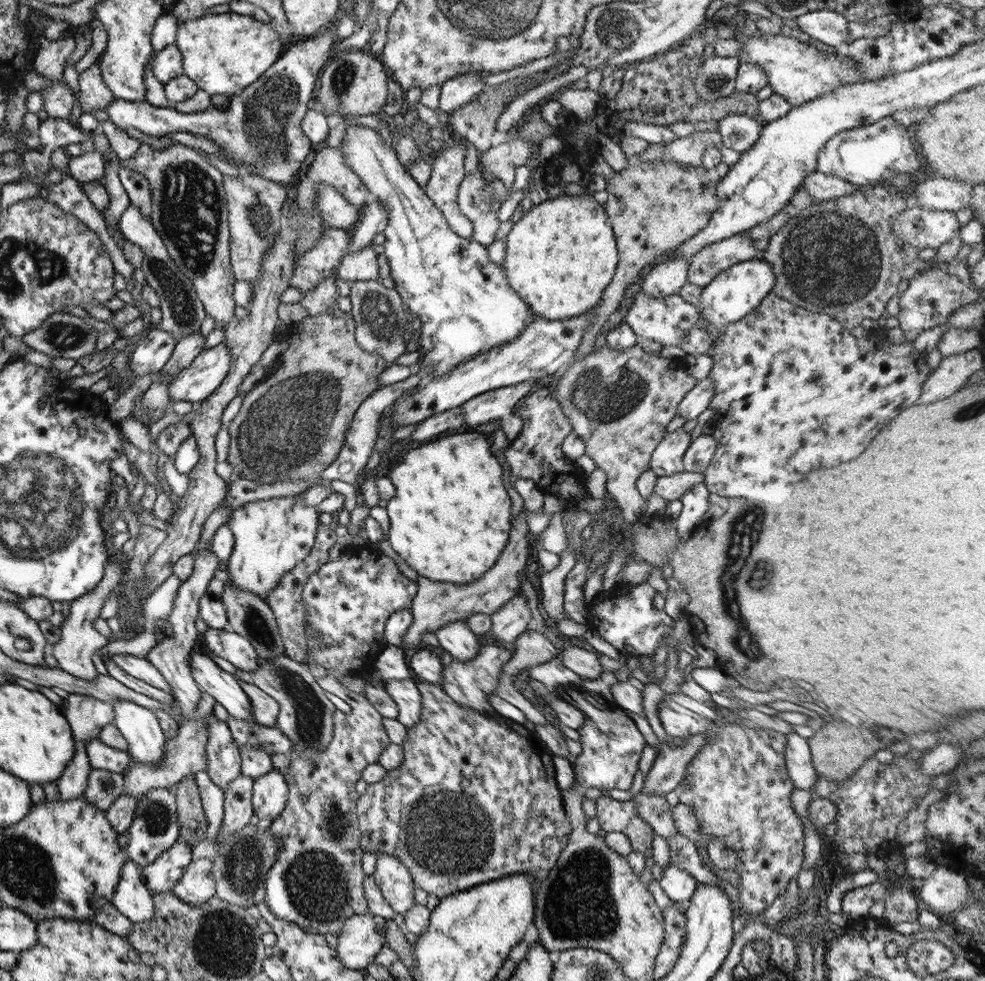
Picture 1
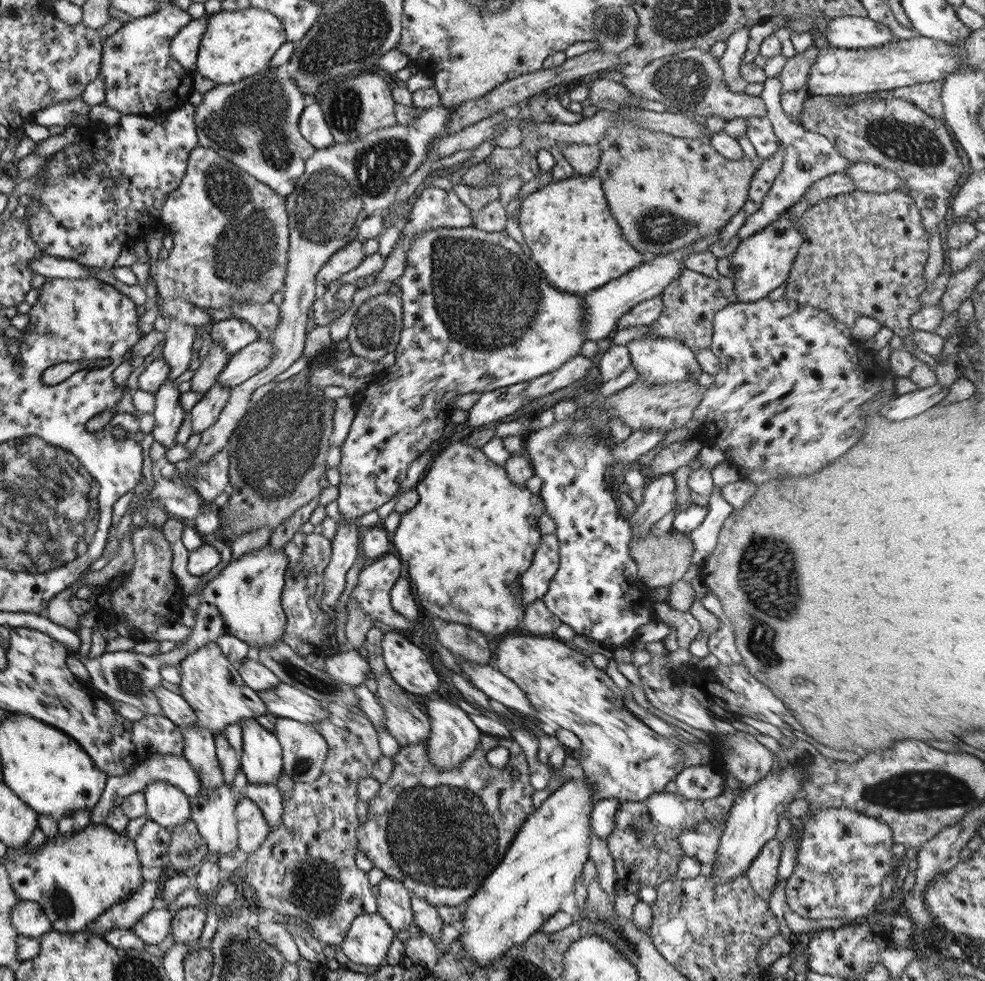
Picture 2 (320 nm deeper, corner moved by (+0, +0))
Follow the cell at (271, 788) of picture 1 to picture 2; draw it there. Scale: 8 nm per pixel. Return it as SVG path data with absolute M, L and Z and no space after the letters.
M247 798L235 805L237 842L236 847L246 855L255 851L269 834L269 827L261 816L259 806Z

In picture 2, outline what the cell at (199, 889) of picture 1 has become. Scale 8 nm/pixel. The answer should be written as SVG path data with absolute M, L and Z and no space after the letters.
M181 907L173 914L171 935L174 943L194 944L201 935L205 912L196 907Z

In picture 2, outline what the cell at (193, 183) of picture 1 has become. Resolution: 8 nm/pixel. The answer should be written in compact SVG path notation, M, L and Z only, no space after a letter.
M212 342L207 355L201 360L201 365L194 371L195 374L191 376L191 388L189 388L189 391L205 393L211 388L219 373L225 369L227 358L228 355L223 350L223 347Z

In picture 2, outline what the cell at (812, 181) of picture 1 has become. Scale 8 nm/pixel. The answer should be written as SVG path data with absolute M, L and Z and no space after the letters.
M868 162L850 163L844 172L851 177L857 190L865 192L882 193L904 186L904 182L901 177L898 177L898 174Z

